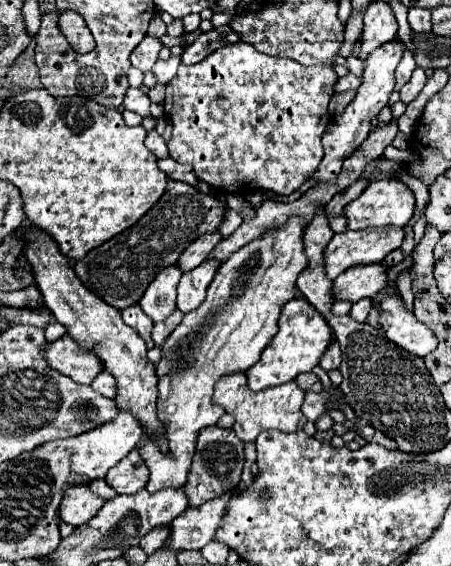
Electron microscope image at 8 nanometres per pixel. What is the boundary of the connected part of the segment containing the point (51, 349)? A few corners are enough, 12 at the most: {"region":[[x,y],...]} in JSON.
{"region":[[68,335],[46,343],[46,363],[78,383],[102,371]]}

